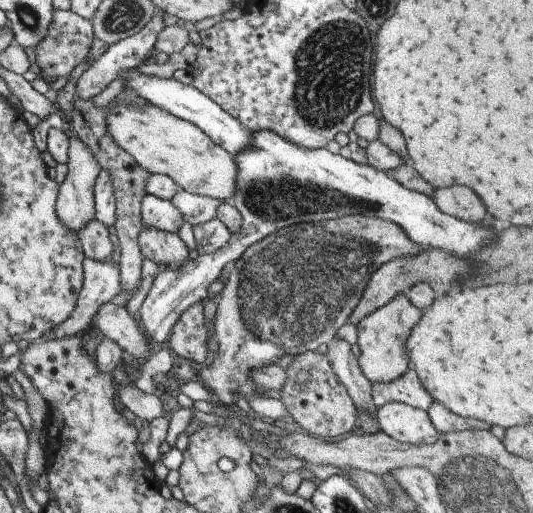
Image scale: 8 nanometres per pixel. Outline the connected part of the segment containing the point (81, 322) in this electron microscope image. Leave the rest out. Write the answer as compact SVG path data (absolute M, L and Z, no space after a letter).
M89 258L82 261L82 286L77 294L75 307L71 310L70 316L56 325L51 331L57 338L77 336L90 325L91 319L97 313L99 307L108 302L111 297L115 297L120 292L119 274L117 265L112 265L110 259L98 262Z

